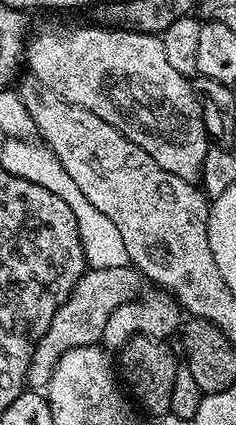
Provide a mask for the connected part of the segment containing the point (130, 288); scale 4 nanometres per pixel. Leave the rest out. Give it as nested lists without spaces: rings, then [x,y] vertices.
[[[132,265],[87,269],[75,284],[66,302],[55,311],[46,334],[35,341],[30,370],[27,371],[27,385],[34,390],[47,389],[58,358],[68,349],[99,343],[103,339],[110,314],[121,304],[135,299],[141,288],[142,277]]]

